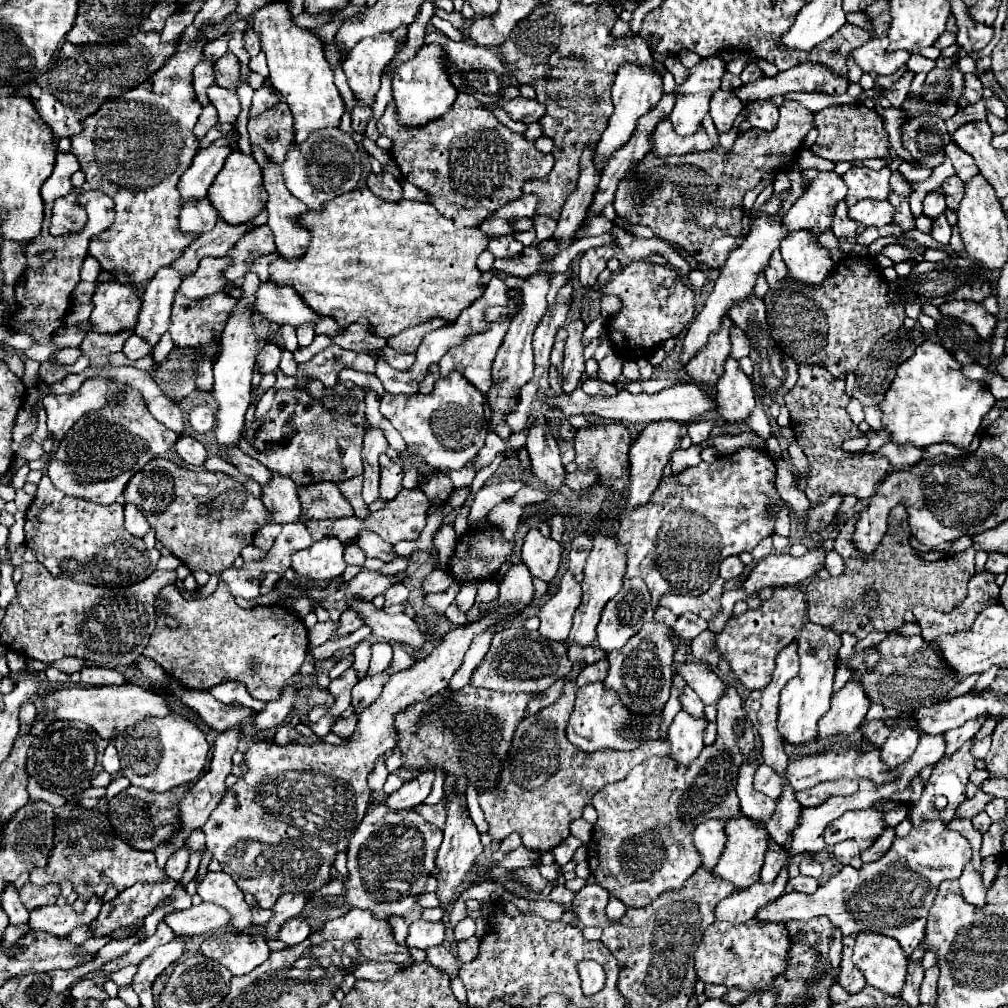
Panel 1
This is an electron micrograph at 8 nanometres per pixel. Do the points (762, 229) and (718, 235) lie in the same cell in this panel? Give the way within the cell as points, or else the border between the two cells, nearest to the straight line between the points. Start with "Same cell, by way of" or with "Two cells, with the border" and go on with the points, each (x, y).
Two cells, with the border (717, 273), (726, 264), (729, 254), (733, 252), (733, 250), (739, 248), (739, 246), (741, 246), (741, 244), (745, 241), (746, 236)

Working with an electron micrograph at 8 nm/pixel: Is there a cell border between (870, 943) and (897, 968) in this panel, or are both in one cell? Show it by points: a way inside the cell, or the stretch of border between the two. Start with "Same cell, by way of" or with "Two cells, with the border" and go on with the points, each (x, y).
Same cell, by way of (892, 970)

